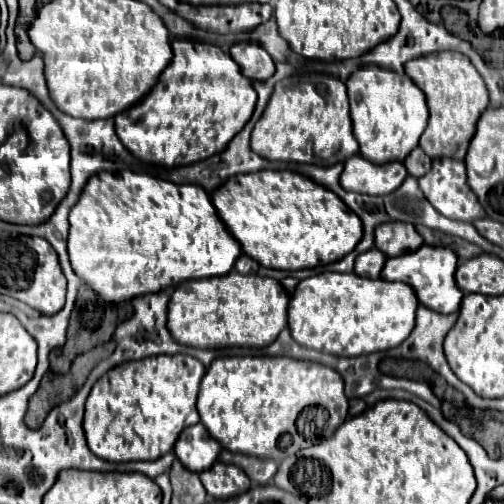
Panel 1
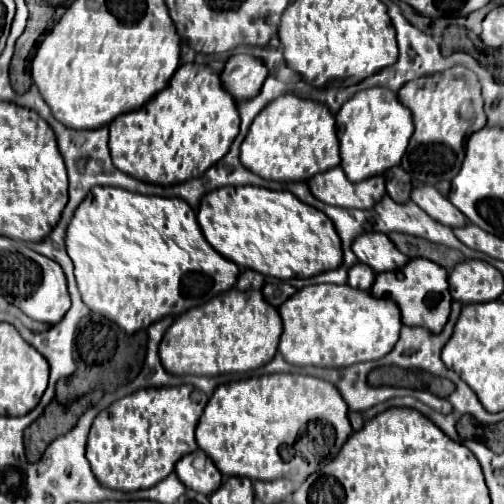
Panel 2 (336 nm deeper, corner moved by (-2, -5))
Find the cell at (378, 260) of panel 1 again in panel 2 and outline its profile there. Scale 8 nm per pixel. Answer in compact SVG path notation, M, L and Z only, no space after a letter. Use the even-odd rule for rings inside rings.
M359 262L349 270L349 286L353 286L353 288L371 290L373 280L375 280L375 274L371 272L371 268L367 264Z

